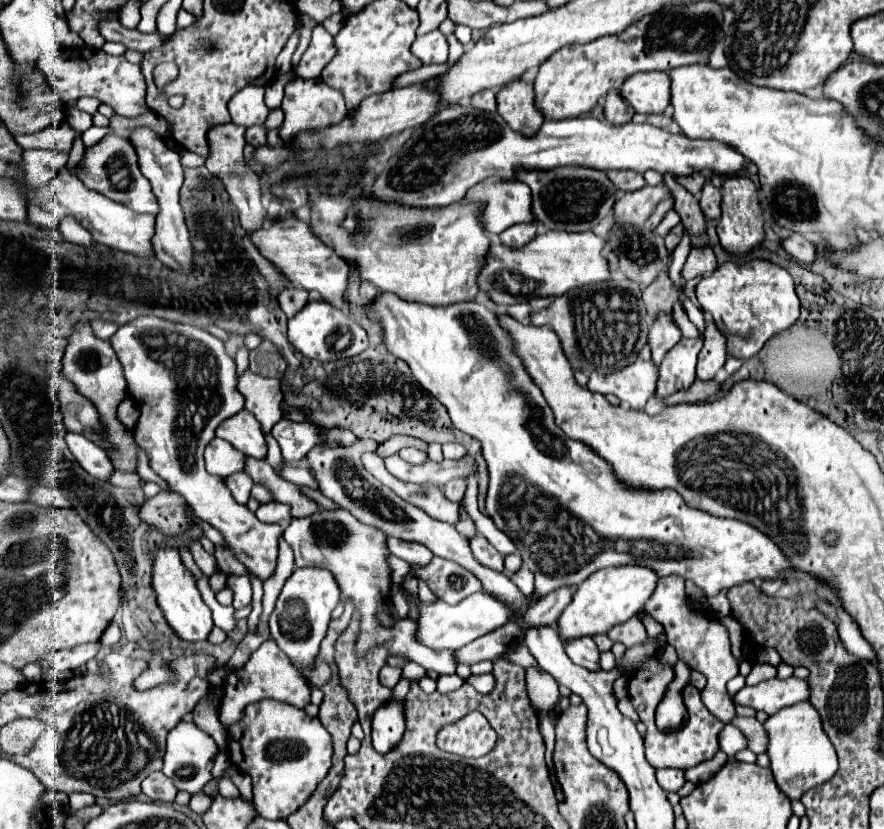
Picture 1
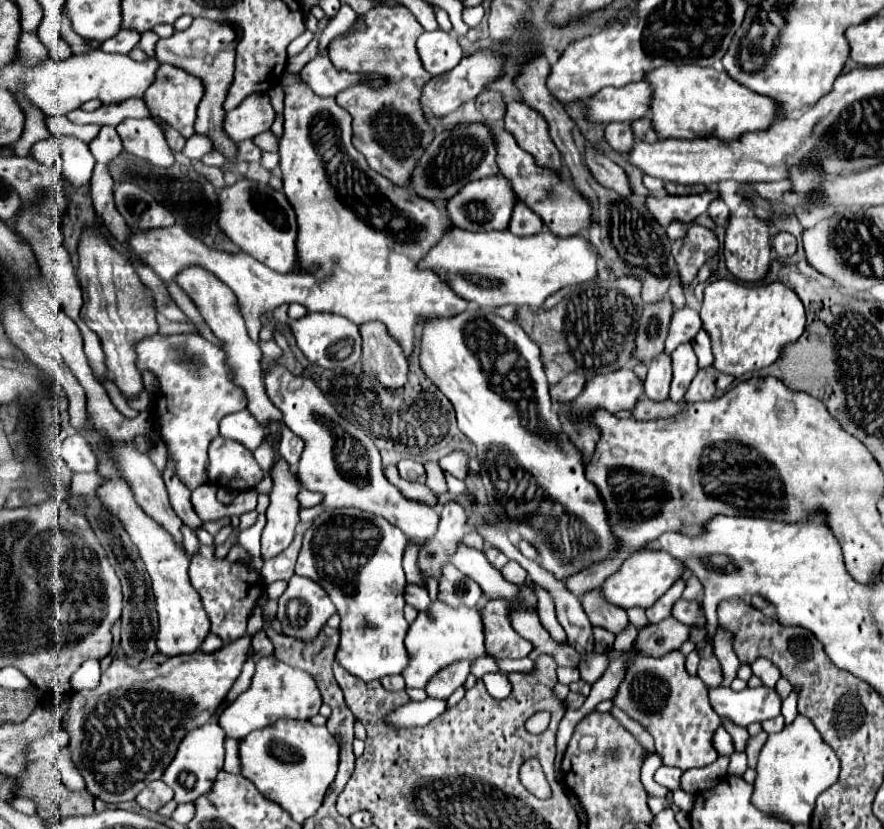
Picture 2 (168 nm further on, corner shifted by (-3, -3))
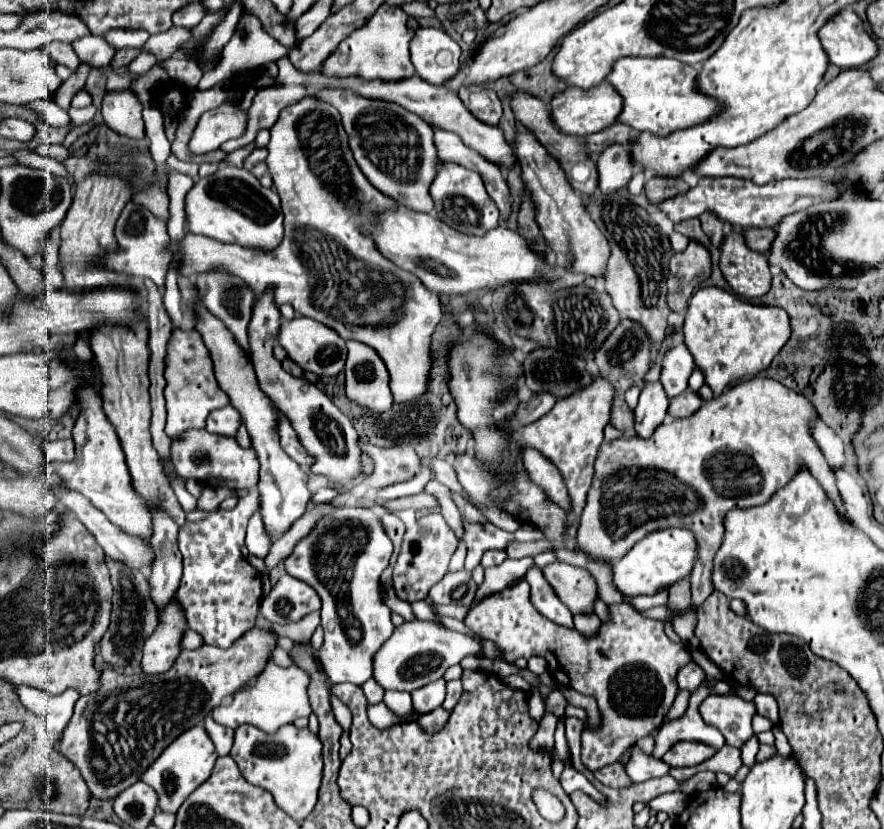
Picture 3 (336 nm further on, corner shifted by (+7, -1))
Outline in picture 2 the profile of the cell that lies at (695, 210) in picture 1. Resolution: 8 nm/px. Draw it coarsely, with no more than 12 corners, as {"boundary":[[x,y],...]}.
{"boundary":[[689,225],[673,241],[683,285],[695,281],[699,267],[719,249],[715,233]]}

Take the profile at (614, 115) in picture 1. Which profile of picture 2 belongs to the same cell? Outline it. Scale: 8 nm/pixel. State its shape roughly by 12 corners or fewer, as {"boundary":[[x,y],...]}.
{"boundary":[[609,123],[605,139],[615,151],[631,147],[631,123]]}

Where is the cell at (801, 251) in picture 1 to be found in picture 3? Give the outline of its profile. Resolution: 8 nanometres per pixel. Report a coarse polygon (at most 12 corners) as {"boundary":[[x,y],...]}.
{"boundary":[[745,229],[749,249],[767,253],[773,229]]}

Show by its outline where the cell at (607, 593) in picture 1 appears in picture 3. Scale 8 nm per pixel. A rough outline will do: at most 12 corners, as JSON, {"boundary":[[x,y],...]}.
{"boundary":[[689,529],[649,533],[613,565],[623,595],[653,595],[691,575]]}

